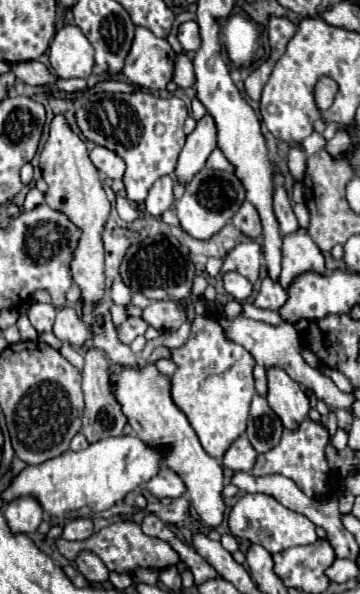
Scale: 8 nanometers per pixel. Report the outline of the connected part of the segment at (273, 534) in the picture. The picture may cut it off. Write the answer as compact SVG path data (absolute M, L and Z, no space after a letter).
M263 493L243 495L237 501L237 505L231 509L231 513L228 515L228 525L235 537L243 537L243 539L249 539L251 543L259 543L271 555L281 553L291 547L309 545L319 539L315 533L315 525L305 515L299 515L299 513L283 507L277 499L263 495Z

